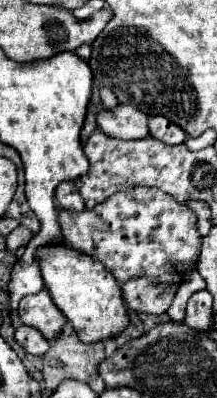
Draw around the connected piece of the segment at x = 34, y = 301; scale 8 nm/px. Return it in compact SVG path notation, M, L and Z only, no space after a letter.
M47 289L23 297L19 301L17 313L25 325L37 327L47 339L57 339L57 335L61 335L67 325L65 315L57 309Z

